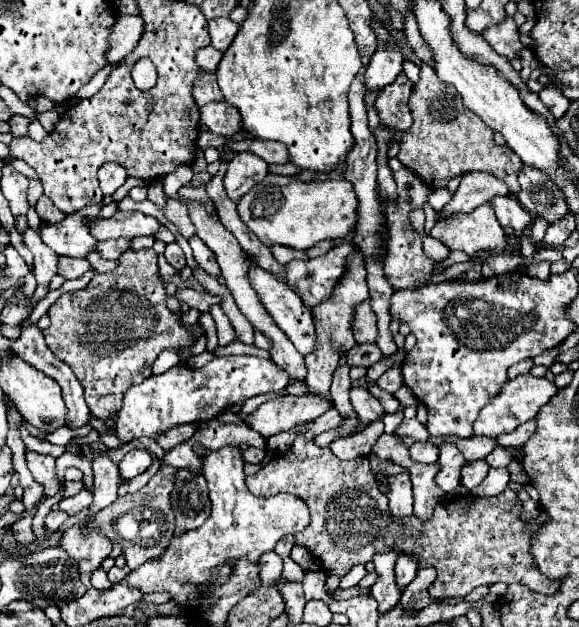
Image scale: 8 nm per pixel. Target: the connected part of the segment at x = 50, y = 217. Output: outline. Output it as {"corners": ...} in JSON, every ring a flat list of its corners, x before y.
{"corners":[[42,195,36,203,36,211,40,215,42,221,46,223,60,223,66,215,64,213,58,213,58,209,54,209,54,205,50,205,50,199,46,195]]}

